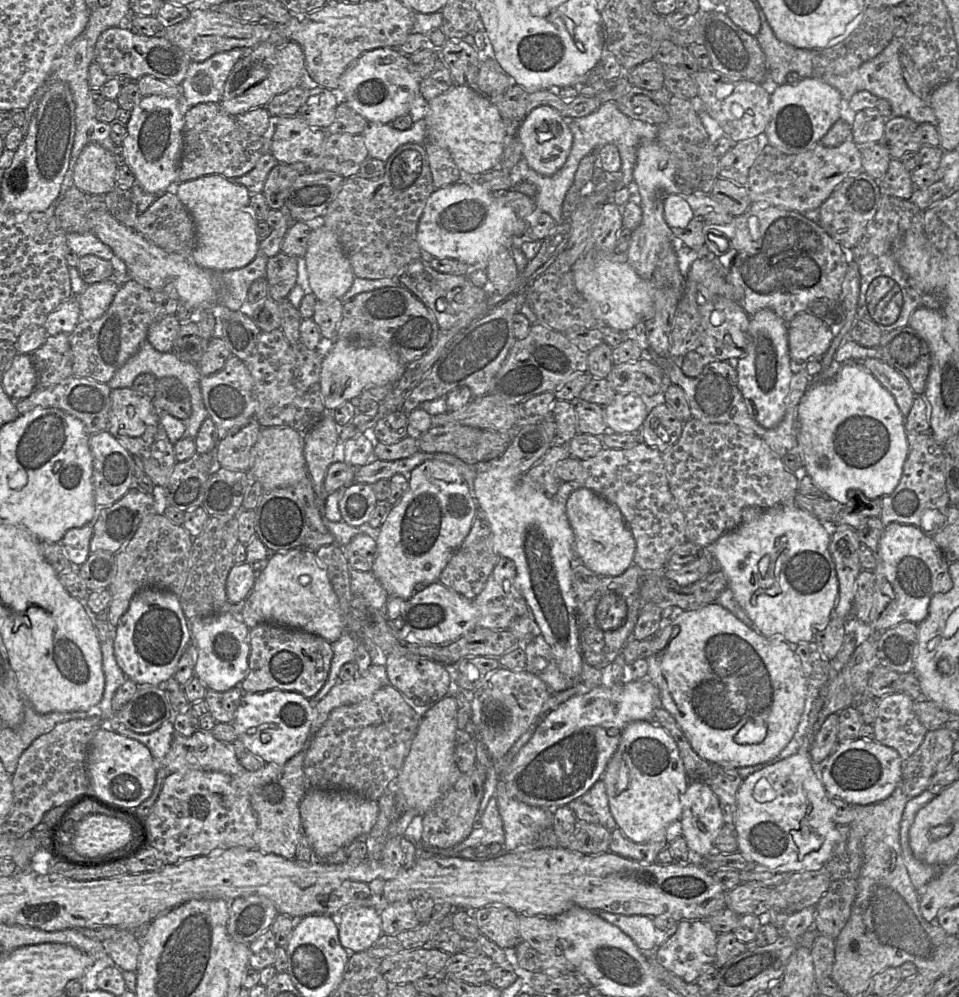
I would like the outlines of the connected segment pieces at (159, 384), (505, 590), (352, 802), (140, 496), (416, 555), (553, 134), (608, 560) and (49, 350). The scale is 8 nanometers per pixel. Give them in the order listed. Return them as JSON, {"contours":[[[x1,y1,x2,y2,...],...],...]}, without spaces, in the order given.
{"contours":[[[174,377,157,379,152,403,157,411,186,421,191,415,191,398,185,386]],[[498,556,482,591,472,599,478,611,477,627,506,630,518,617,527,615,529,607,515,586,515,563]],[[309,789,299,805,302,833,311,842,315,860,323,860,373,828,379,813,378,802,355,792]],[[131,488,114,504,99,508,93,521,93,533,90,539,89,551,108,551,116,554,135,534,141,521,150,514,155,514,153,494,142,492,139,488]],[[426,460,407,476,408,487,379,526,371,572,389,597,408,600,421,588,438,581,451,557,468,535,478,509,471,489,458,469,441,460]],[[547,105,530,111,520,124,516,137,522,144,522,156,529,167,543,176,551,176,565,164,573,143,573,135,568,122,559,112]],[[576,488,567,500,566,514,574,532,578,562,602,577,620,576,633,564,636,542,614,504,588,488]],[[69,334,49,336,45,343,30,355,37,374,37,388,47,388,73,376]]]}

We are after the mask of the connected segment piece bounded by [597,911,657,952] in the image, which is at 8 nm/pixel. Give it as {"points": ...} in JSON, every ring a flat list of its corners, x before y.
{"points":[[598,911,597,914,628,935,642,952,651,952,656,949,657,935,652,917,614,914,607,911]]}

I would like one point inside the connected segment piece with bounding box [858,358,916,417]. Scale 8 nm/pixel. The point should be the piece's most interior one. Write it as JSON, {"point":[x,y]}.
{"point":[894,381]}

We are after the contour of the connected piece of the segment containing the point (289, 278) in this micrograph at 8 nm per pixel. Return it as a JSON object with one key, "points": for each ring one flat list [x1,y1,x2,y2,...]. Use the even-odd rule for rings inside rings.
{"points":[[279,252,268,259,266,279,268,282,268,297,279,302,288,297,297,284,299,274,299,259]]}

